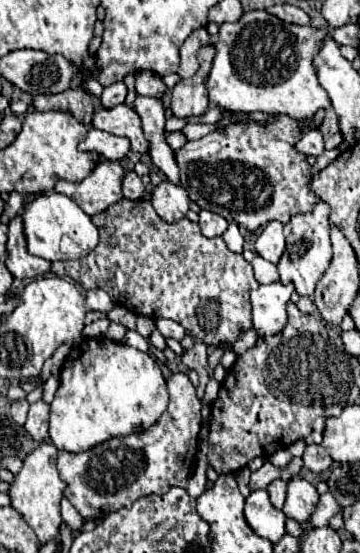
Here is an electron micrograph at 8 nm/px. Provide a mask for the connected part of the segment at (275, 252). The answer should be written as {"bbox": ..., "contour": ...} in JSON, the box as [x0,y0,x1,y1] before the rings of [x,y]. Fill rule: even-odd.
{"bbox":[256,221,284,263],"contour":[[[270,221],[256,239],[256,253],[270,263],[278,263],[284,253],[284,225],[280,221]]]}

